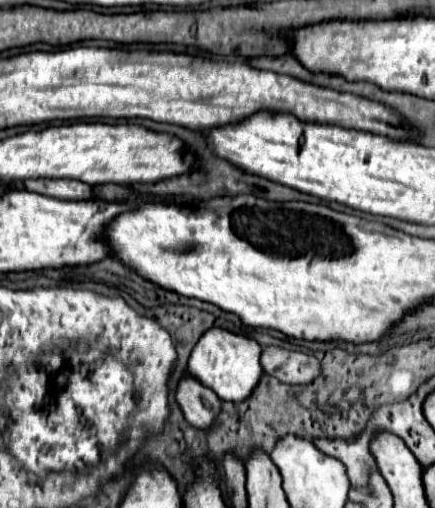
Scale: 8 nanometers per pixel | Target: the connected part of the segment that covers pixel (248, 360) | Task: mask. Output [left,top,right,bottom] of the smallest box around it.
[188,328,264,402]

